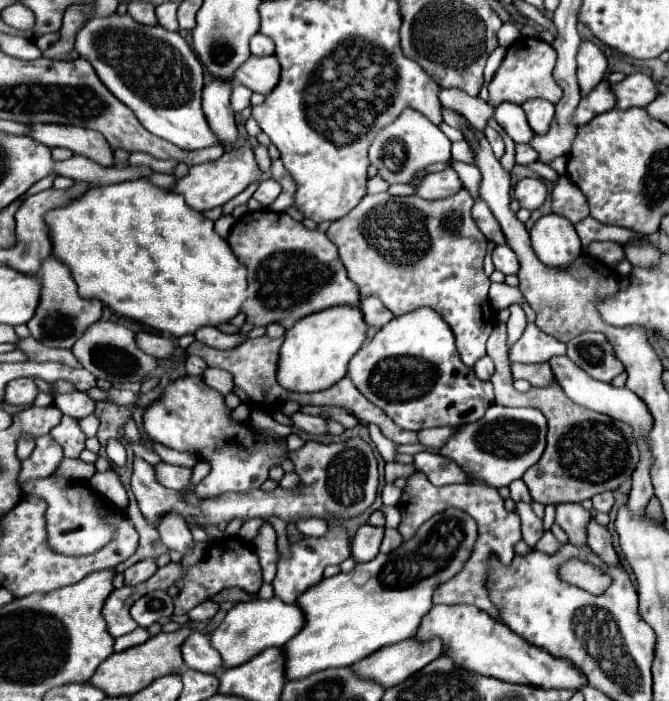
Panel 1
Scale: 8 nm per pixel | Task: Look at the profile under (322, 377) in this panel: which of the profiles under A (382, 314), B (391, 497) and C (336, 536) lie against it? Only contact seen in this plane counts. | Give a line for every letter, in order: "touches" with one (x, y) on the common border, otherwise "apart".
A: touches (363, 315)
B: apart
C: apart

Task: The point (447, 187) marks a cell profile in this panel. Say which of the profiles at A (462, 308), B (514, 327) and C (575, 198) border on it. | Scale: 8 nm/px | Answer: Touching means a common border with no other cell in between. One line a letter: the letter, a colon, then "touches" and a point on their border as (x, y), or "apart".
A: touches (438, 199)
B: apart
C: apart

